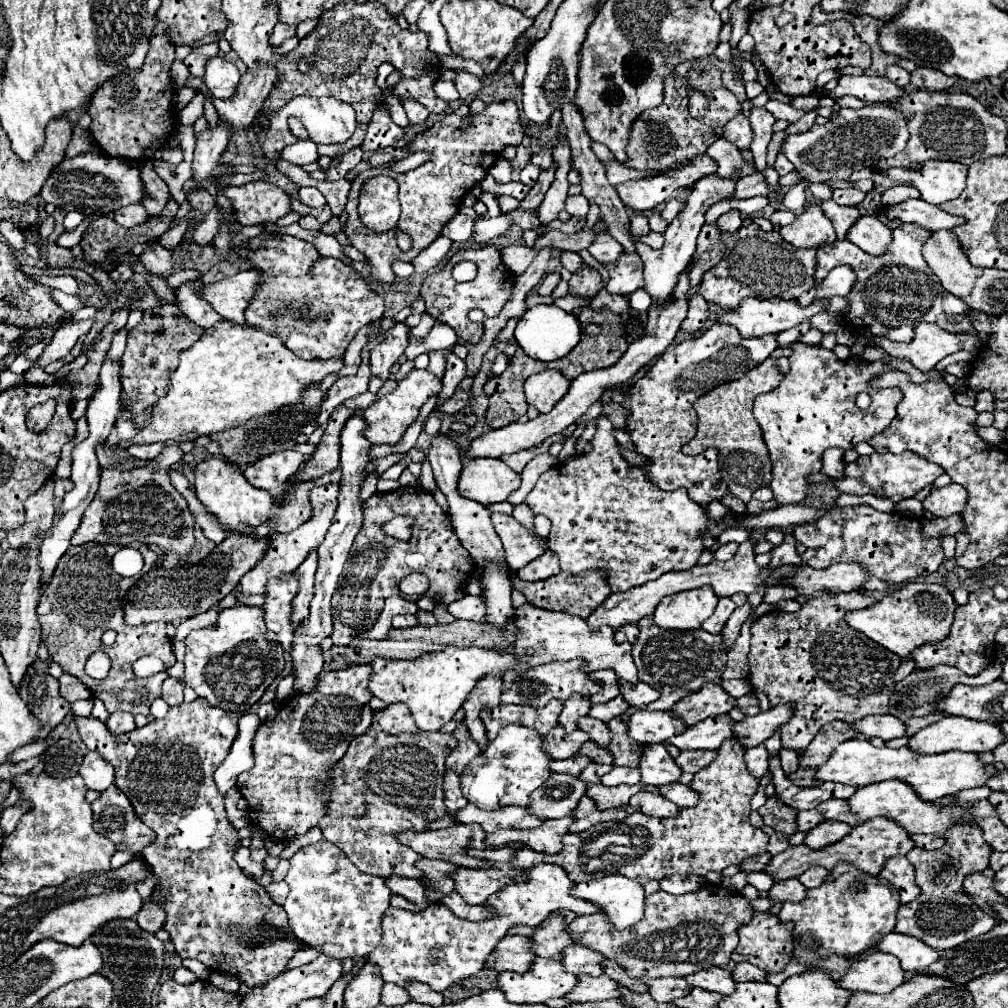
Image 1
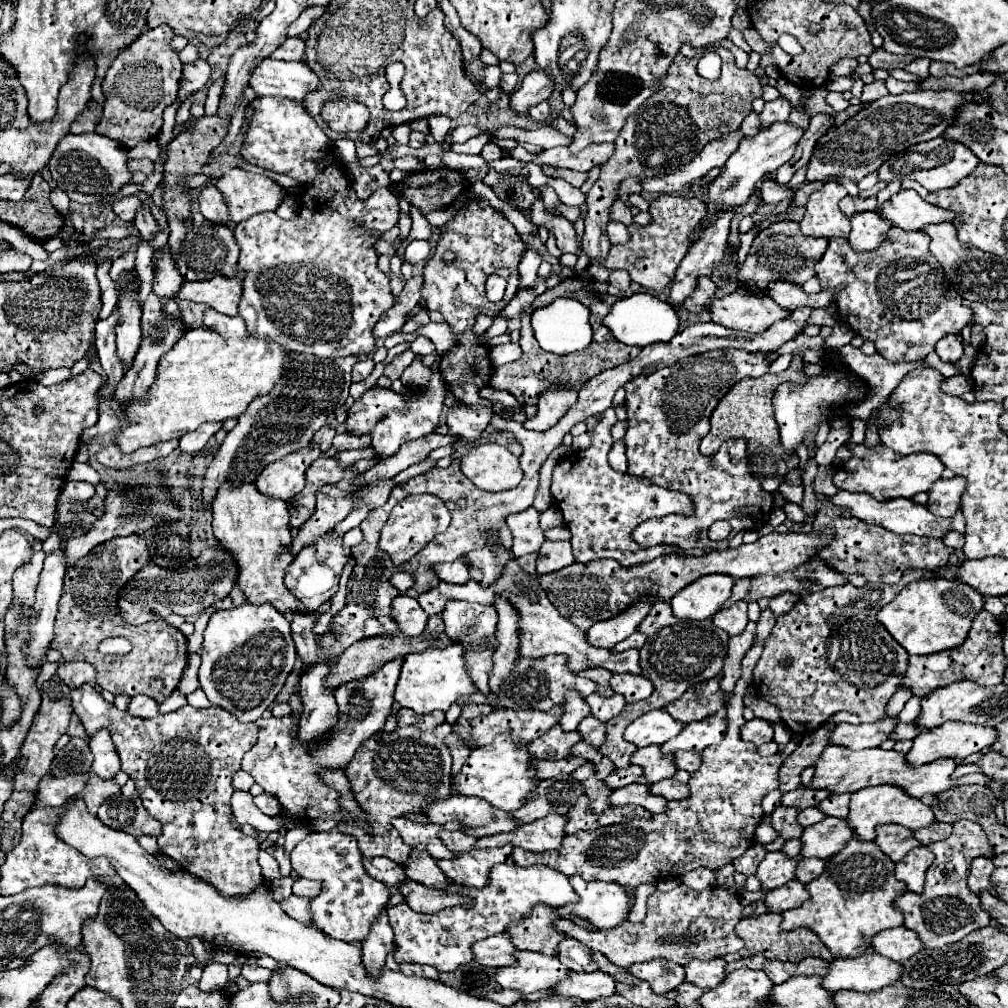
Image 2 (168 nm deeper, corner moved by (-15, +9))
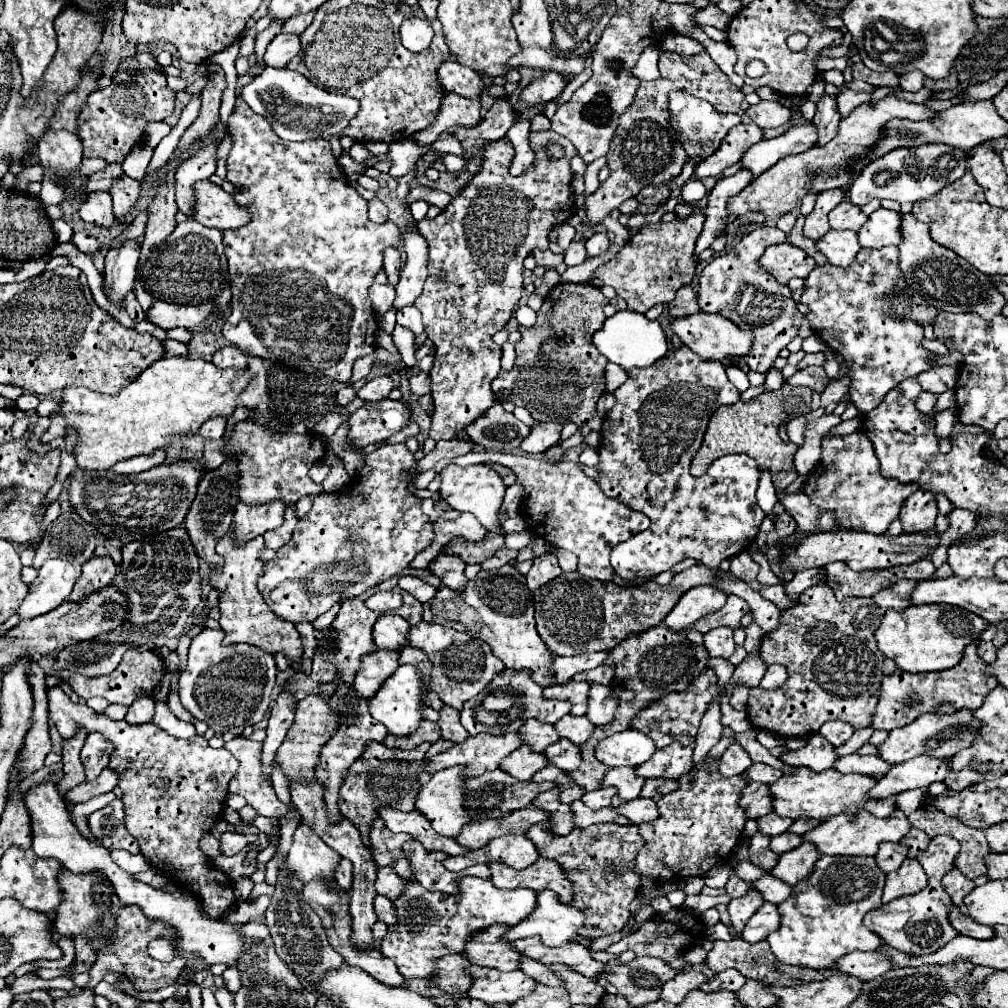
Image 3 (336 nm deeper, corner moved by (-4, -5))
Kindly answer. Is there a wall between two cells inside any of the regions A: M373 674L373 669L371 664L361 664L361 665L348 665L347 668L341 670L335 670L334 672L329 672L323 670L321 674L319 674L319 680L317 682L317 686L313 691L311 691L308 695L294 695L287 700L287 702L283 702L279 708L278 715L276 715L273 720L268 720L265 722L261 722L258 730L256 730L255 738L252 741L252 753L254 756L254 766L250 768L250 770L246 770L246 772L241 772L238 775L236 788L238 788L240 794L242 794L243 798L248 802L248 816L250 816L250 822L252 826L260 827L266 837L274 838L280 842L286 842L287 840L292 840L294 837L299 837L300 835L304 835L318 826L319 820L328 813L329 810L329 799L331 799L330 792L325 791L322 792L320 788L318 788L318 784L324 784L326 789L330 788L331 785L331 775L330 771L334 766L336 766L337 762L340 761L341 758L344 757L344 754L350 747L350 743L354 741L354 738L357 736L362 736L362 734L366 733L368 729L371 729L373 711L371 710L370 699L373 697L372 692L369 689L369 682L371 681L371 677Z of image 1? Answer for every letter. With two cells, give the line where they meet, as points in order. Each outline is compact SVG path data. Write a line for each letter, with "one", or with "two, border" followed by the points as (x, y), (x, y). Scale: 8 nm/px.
A: one

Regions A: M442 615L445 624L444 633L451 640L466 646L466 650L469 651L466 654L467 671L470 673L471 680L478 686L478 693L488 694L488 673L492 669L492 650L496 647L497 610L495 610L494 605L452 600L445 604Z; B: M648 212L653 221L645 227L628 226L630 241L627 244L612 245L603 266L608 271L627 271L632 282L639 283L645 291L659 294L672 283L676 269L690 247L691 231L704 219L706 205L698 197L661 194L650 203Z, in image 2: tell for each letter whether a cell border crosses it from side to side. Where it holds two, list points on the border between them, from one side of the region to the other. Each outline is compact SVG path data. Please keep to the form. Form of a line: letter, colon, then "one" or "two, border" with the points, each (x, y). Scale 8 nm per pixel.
A: one
B: one

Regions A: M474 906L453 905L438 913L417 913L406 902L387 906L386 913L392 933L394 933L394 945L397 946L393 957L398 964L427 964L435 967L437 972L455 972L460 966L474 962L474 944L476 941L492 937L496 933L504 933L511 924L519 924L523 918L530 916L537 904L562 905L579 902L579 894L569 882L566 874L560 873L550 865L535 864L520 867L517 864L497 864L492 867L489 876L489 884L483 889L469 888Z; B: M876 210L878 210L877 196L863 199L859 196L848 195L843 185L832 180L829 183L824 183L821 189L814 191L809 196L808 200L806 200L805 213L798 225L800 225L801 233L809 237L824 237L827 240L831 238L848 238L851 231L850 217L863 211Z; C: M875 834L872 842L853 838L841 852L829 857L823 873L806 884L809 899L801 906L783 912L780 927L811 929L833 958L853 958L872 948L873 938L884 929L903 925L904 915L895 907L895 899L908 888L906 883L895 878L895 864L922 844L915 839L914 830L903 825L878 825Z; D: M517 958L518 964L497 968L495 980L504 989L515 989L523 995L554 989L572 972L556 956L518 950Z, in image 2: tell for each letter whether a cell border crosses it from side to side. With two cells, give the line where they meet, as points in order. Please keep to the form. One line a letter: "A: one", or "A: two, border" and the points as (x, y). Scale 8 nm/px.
A: one
B: two, border (847, 195), (838, 203), (838, 208), (849, 218)
C: two, border (871, 842), (884, 852), (896, 863)
D: one

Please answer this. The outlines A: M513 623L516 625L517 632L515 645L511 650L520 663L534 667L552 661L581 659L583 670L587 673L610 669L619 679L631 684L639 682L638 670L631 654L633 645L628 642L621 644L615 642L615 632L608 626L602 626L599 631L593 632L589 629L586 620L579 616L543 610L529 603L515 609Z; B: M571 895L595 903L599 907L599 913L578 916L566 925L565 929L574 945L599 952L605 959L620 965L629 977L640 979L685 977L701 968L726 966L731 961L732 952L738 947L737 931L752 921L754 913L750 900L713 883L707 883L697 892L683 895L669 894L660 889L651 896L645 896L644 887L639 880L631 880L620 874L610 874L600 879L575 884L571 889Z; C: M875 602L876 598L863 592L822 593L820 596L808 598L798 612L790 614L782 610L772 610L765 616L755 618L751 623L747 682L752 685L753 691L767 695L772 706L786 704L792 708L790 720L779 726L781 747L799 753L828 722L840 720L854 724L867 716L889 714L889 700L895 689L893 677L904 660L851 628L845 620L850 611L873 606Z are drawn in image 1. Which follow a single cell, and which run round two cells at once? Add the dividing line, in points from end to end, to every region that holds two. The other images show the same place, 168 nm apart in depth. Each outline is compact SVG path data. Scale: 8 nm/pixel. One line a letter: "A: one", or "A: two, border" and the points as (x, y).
A: one
B: two, border (645, 896), (643, 914), (627, 928), (614, 929), (606, 921), (606, 916), (599, 913)
C: one

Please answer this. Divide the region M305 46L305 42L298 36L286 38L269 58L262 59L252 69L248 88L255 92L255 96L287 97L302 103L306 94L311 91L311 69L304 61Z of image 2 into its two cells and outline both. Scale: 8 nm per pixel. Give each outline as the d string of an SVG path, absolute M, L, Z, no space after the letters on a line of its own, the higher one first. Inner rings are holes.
M298 36L289 37L269 55L269 58L286 62L304 60L305 46L305 42L298 38Z
M262 59L252 69L248 88L255 96L287 97L302 103L311 91L311 69L304 60Z

